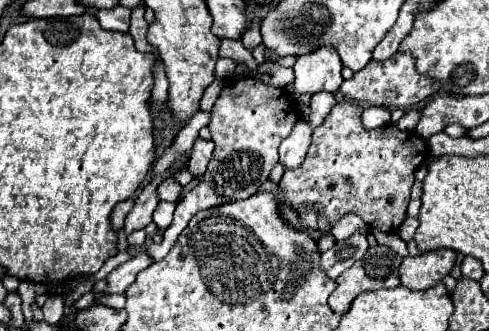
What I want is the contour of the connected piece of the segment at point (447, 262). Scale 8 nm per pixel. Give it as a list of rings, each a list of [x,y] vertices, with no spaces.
[[[436,249],[416,257],[406,257],[400,267],[402,285],[408,289],[428,289],[440,283],[454,269],[456,253],[452,249]]]

